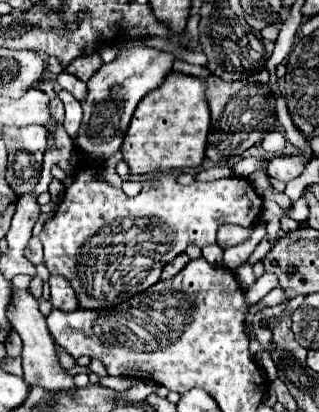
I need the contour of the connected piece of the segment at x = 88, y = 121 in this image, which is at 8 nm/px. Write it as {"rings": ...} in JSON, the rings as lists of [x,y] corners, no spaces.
{"rings":[[[133,45],[133,47],[123,47],[115,57],[115,61],[105,63],[87,81],[89,97],[81,103],[83,125],[79,133],[79,149],[85,149],[85,153],[93,153],[97,161],[105,161],[115,151],[119,151],[139,101],[165,81],[165,77],[173,69],[173,59],[175,55],[169,51],[161,51],[149,45]]]}

